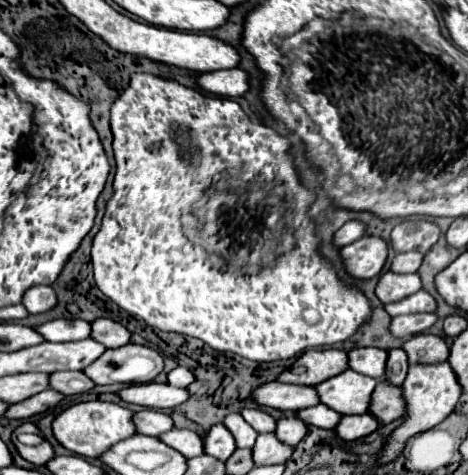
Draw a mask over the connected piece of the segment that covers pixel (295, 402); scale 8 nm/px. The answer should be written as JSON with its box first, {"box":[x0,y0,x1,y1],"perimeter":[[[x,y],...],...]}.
{"box":[254,381,320,411],"perimeter":[[[278,381],[258,387],[254,391],[254,401],[280,411],[302,411],[304,407],[314,407],[320,403],[314,387],[286,385]]]}

